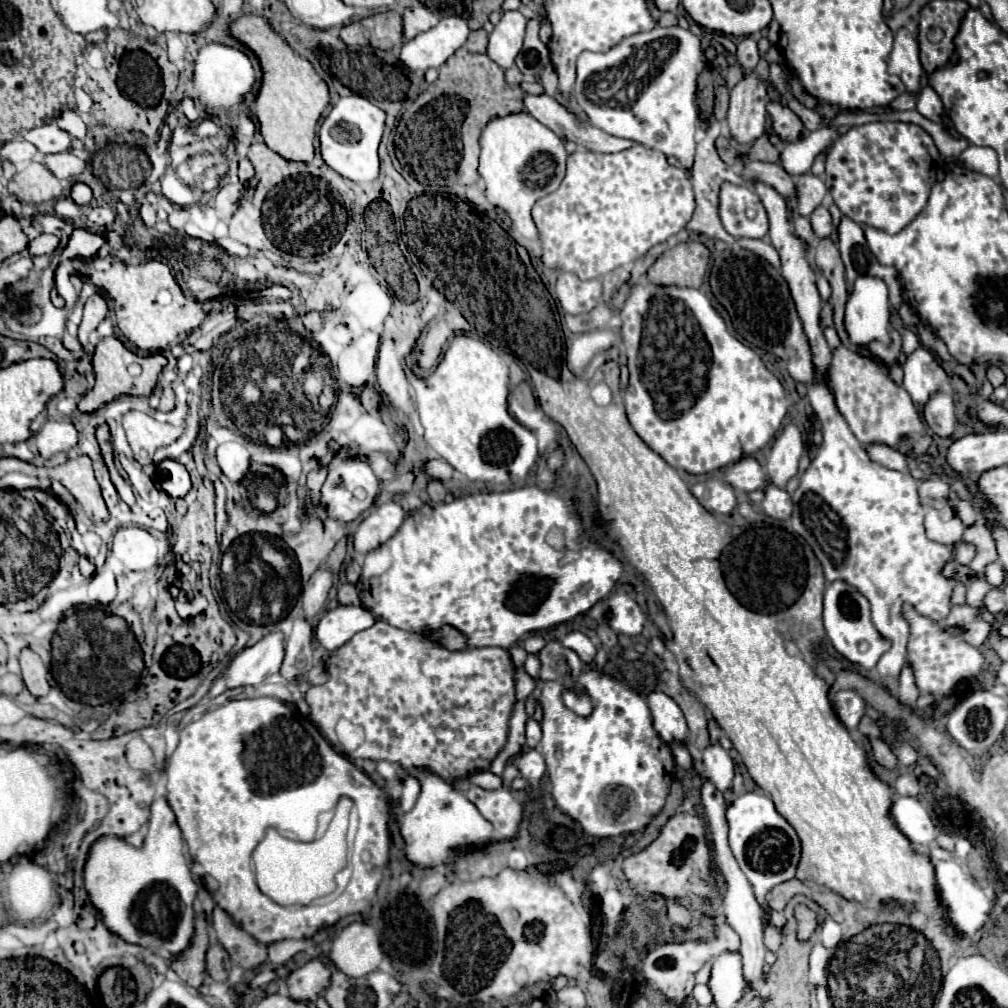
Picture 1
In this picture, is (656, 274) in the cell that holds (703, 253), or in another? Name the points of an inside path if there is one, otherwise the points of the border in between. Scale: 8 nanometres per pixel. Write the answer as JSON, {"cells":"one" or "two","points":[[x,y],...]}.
{"cells":"one","points":[[687,269]]}

